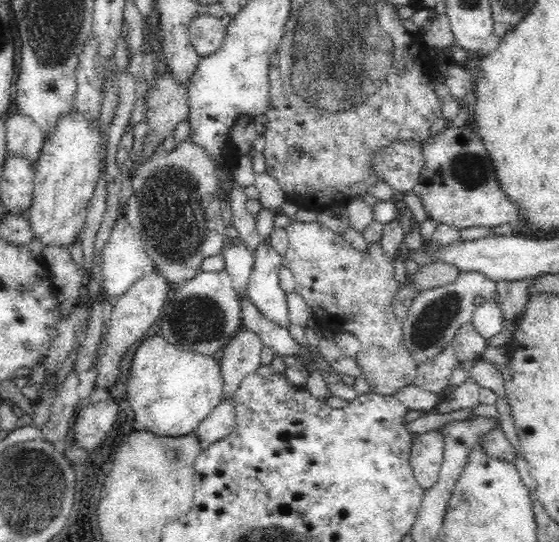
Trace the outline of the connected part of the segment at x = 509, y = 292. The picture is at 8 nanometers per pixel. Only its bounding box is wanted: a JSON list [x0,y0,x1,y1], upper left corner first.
[494,276,534,320]

